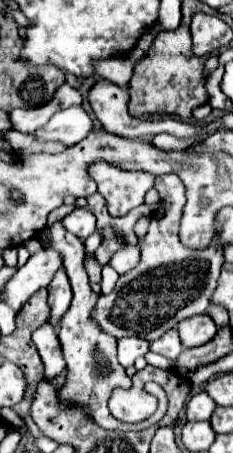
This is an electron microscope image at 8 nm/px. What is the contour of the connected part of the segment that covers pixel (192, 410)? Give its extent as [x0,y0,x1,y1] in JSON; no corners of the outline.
[187,391,217,421]

